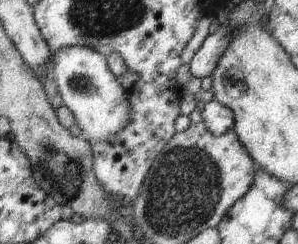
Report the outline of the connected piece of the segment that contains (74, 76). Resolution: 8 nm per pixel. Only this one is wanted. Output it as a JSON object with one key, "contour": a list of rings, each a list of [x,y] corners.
{"contour":[[[66,47],[52,53],[54,70],[49,78],[56,82],[63,104],[73,113],[76,123],[81,128],[81,137],[90,145],[112,142],[130,121],[129,99],[125,90],[117,81],[117,77],[109,70],[106,56],[89,47]]]}

